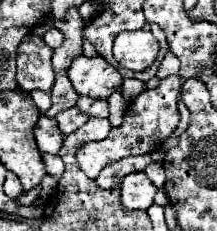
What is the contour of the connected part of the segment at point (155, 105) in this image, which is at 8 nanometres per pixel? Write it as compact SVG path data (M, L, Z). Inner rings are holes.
M170 75L166 79L160 81L160 85L156 89L148 89L144 93L140 93L128 107L126 115L124 115L124 123L118 129L112 129L110 135L104 141L92 141L92 143L84 143L78 151L76 151L76 159L80 169L90 177L96 179L96 175L110 163L110 161L118 161L122 157L128 155L144 155L144 153L152 153L154 149L160 149L162 143L170 137L170 133L176 129L178 121L180 121L180 113L178 113L178 97L180 97L180 89L182 89L182 79L178 75Z

